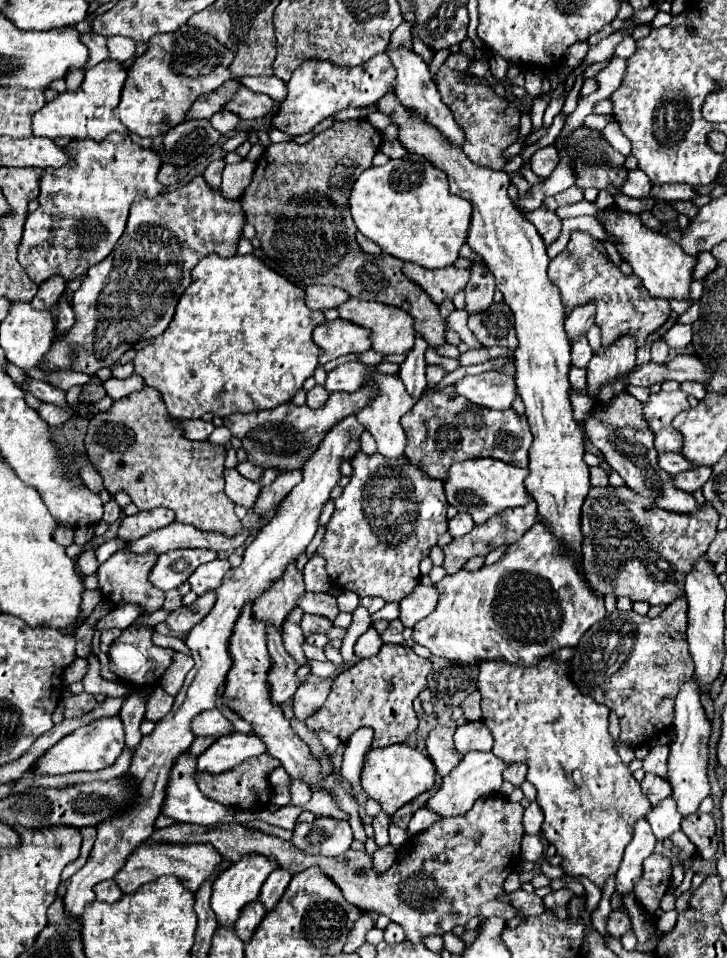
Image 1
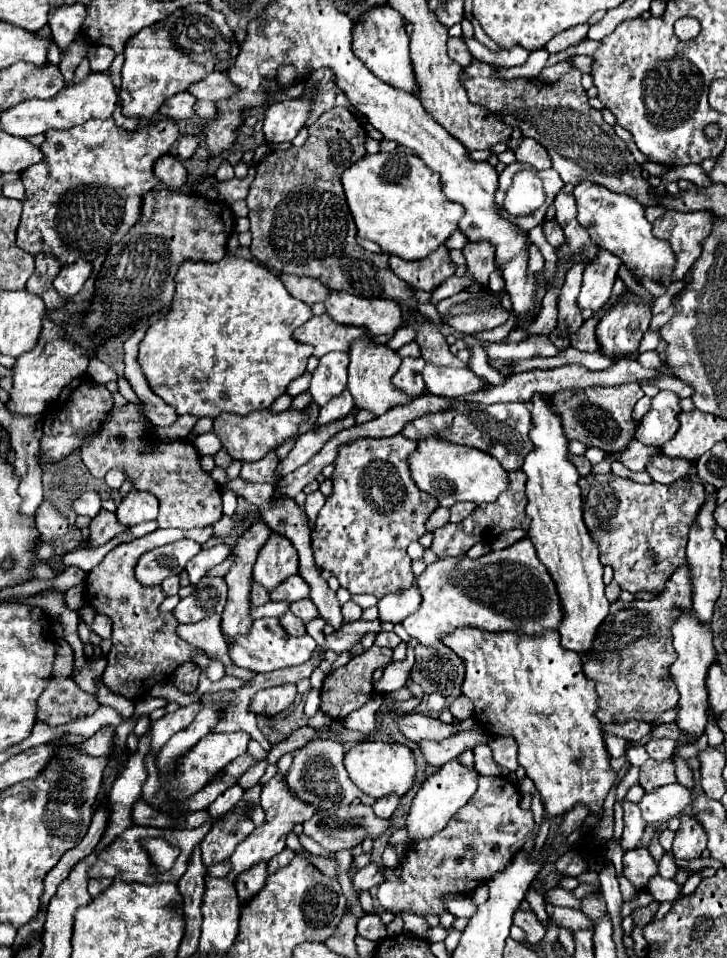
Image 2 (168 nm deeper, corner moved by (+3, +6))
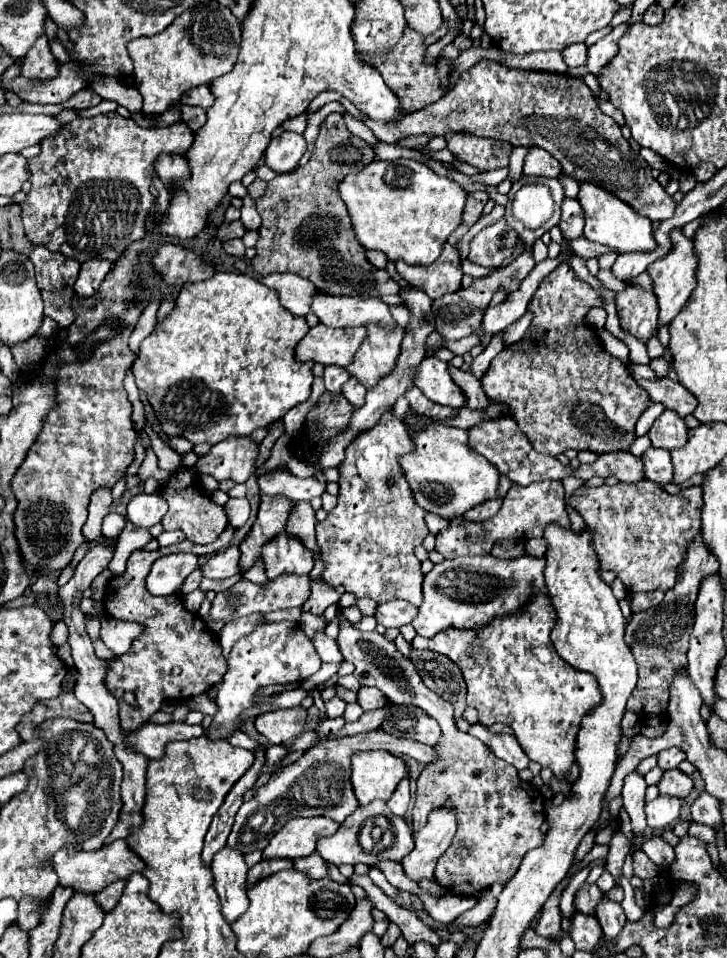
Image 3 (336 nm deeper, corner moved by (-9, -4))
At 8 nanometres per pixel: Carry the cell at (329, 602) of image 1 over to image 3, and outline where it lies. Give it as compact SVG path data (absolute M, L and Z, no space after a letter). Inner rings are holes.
M281 576L279 580L269 580L267 588L257 588L255 584L251 584L249 580L241 578L237 584L233 584L229 590L217 592L215 600L211 602L211 610L209 616L205 618L207 624L223 620L223 622L231 622L241 616L249 616L251 612L271 612L271 610L281 610L281 608L295 608L295 606L303 606L305 600L311 596L311 584L309 584L309 576Z

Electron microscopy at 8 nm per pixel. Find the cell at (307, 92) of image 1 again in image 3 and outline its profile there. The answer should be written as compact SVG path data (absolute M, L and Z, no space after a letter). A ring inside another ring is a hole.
M283 132L281 136L277 136L269 142L269 146L265 150L265 164L279 174L291 172L293 168L297 168L305 150L307 150L307 142L305 142L303 134Z

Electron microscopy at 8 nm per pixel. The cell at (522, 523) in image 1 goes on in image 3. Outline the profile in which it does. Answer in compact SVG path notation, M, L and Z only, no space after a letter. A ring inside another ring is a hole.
M543 480L534 482L529 486L513 484L503 500L501 510L487 522L465 522L463 518L451 520L451 526L437 534L435 550L441 552L447 560L457 556L487 556L497 540L529 540L541 538L545 526L549 522L559 522L561 526L569 524L565 512L565 491L559 480Z

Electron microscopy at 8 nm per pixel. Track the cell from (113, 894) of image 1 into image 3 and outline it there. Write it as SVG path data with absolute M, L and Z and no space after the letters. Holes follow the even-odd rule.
M119 880L119 882L109 884L107 888L103 888L103 892L97 894L97 900L99 900L99 904L101 904L101 908L103 908L105 912L109 912L111 908L115 908L115 904L117 904L119 898L121 898L123 888L125 888L125 880Z

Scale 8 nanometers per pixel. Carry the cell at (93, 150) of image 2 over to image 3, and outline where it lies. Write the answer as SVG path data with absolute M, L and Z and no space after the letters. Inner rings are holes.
M117 112L73 120L67 132L59 132L59 136L43 140L41 154L29 160L33 188L21 204L25 236L33 246L45 246L51 252L75 258L79 264L91 258L115 262L129 244L147 234L147 220L153 208L157 206L159 214L163 214L169 206L171 194L155 174L155 160L163 152L185 154L191 144L193 132L185 122L177 122L167 128L141 128L135 120L123 118Z

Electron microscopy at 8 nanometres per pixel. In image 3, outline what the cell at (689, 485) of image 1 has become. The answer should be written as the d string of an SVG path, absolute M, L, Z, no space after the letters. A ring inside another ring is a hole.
M649 448L641 458L643 458L649 480L653 480L657 484L673 482L673 464L671 464L671 456L667 450Z

